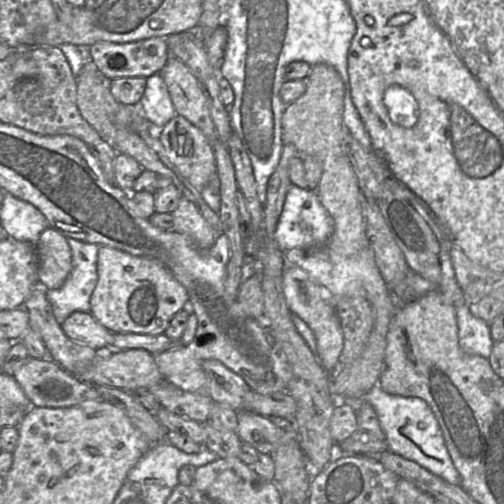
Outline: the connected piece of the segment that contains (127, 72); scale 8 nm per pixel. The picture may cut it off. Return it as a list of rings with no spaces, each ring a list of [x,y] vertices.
[[[152,37],[128,43],[101,41],[88,47],[86,54],[97,69],[111,80],[122,77],[147,78],[159,73],[170,57],[166,38],[163,37]]]

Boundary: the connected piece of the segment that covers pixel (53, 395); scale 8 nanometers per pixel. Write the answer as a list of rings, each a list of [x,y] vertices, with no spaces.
[[[29,358],[13,374],[13,378],[23,389],[33,407],[60,408],[74,406],[90,400],[103,400],[95,385],[80,380],[49,358]]]

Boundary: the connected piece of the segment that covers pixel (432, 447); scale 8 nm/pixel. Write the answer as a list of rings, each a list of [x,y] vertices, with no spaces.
[[[380,385],[374,386],[362,400],[374,407],[385,433],[388,450],[416,462],[450,484],[460,486],[460,474],[453,464],[438,420],[426,401],[419,397],[388,394]]]

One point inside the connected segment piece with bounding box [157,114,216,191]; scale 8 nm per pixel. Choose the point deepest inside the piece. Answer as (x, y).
(186, 147)

